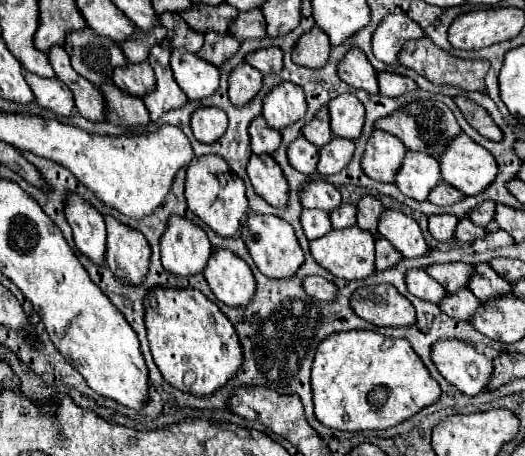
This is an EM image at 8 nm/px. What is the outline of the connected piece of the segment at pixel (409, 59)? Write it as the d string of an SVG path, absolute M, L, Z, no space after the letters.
M423 36L419 40L409 40L399 52L399 62L403 66L419 72L433 84L447 84L447 86L459 86L463 90L485 92L485 74L489 70L487 60L463 60L457 56L451 56L449 52L439 50L439 46L433 44L427 36Z

